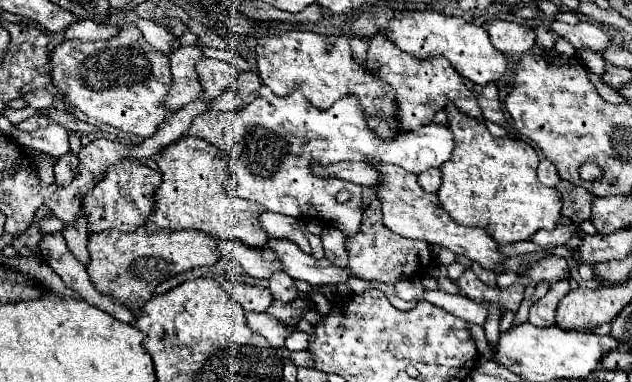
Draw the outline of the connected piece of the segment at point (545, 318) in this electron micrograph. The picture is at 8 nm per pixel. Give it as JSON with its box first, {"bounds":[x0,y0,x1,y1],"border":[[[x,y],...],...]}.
{"bounds":[528,281,568,327],"border":[[[560,281],[560,283],[554,283],[548,293],[530,307],[530,317],[528,321],[536,327],[550,327],[554,325],[554,315],[556,315],[556,307],[560,303],[560,299],[568,293],[568,283],[566,281]]]}

